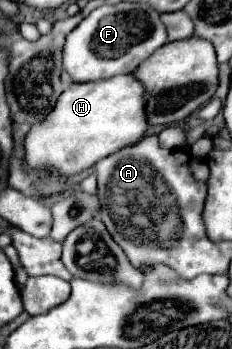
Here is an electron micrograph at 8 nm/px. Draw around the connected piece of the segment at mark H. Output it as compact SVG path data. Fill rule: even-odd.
M130 74L100 82L72 84L60 94L52 114L48 114L44 122L36 122L24 136L24 168L28 172L56 170L66 178L88 170L112 152L138 142L148 130L142 96L144 88Z

